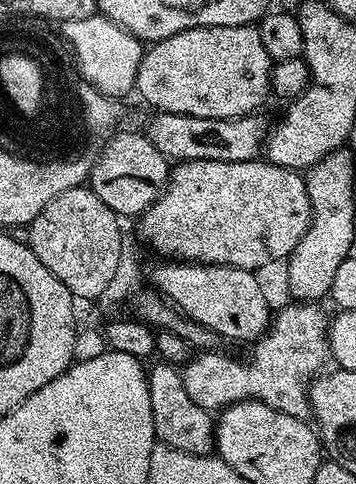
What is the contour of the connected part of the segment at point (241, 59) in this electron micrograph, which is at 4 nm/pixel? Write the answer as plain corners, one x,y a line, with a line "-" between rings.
258,26
250,27
194,27
177,33
160,43
152,43
143,52
143,59
137,69
135,88
140,97
155,107
156,112
181,113
193,117
214,119
236,119
260,110
271,89
271,68
273,60
261,45

